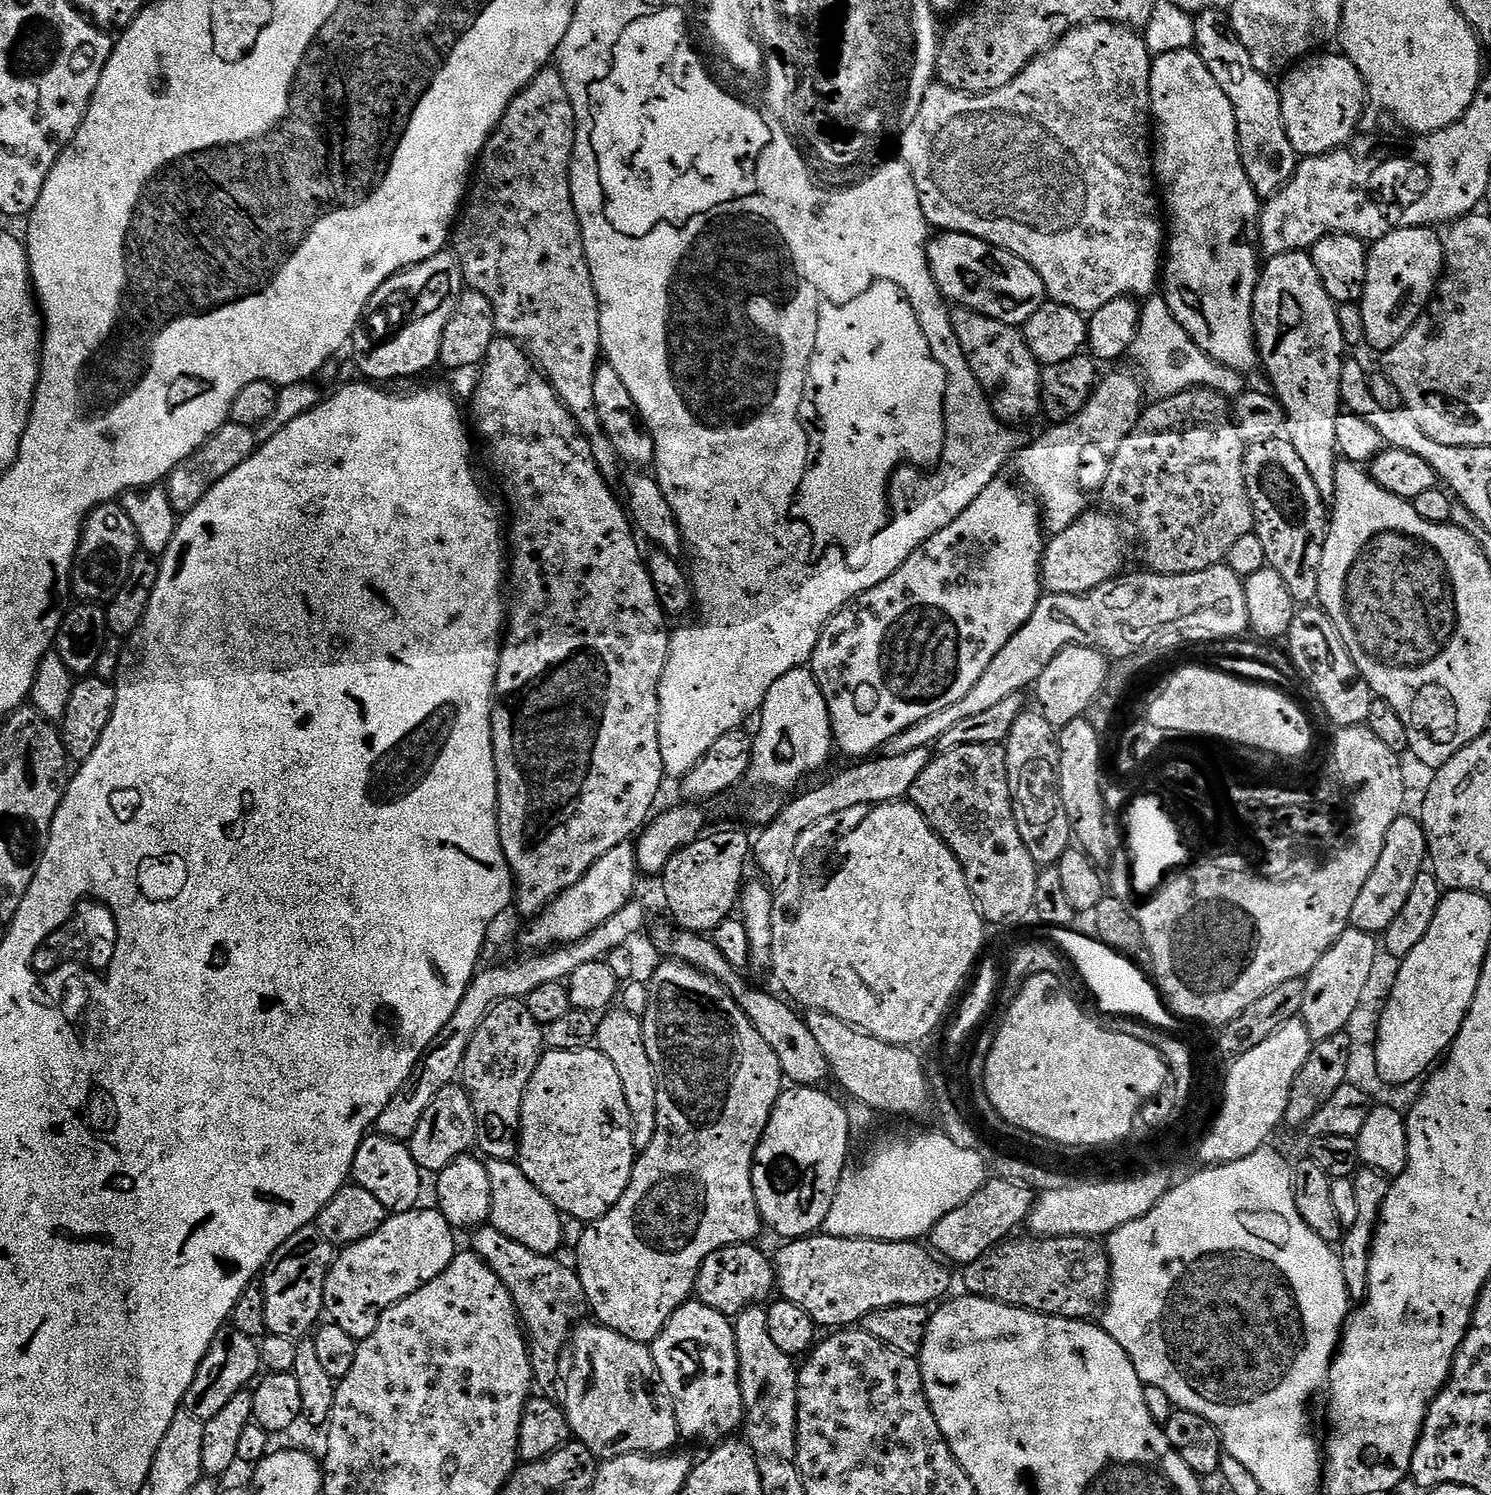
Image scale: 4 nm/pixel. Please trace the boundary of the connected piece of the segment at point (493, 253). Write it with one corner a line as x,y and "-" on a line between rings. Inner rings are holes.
541,71
527,86
520,88
503,110
498,120
498,127
484,143
484,149
474,164
474,171
470,176
470,187
466,192
466,199
459,209
451,229
451,255
455,256
459,275
469,289
477,291
489,300
492,317
495,320
495,331
501,337
515,340
524,349
529,360
538,369
541,376
548,381
548,385
556,392
561,403
573,417
593,415
592,382
593,374
601,355
600,347
600,309
596,305
596,295
592,289
592,279
588,273
588,264
584,261
584,245
580,243
580,225
576,222
576,211
572,206
570,191
570,105
566,93
561,87
559,75

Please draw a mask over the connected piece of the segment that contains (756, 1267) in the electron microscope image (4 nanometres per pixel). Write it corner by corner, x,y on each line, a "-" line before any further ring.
737,1242
723,1244
721,1248
707,1252
694,1273
695,1299
732,1318
744,1307
760,1302
768,1291
771,1293
774,1288
774,1266
756,1246
752,1242

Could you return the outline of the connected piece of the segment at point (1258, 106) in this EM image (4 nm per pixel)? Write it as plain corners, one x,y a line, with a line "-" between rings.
1228,40
1208,43
1200,50
1200,57
1232,108
1234,139
1240,165
1249,181
1258,184
1271,174
1280,156
1280,147
1286,144
1284,130
1279,121
1278,92
1275,85
1268,84
1267,78
1260,73
1263,71
1245,62
1240,45

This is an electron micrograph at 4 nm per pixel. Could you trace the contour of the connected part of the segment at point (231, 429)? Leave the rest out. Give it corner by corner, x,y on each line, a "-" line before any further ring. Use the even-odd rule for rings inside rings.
231,422
221,424
213,436
209,436
202,446
198,446
198,450
191,452
186,459
178,462
178,466
174,466
172,472
168,473
166,495
169,506
178,514
190,511
223,476
230,474
230,470
234,470
256,451
258,447
256,434
253,429
241,424

